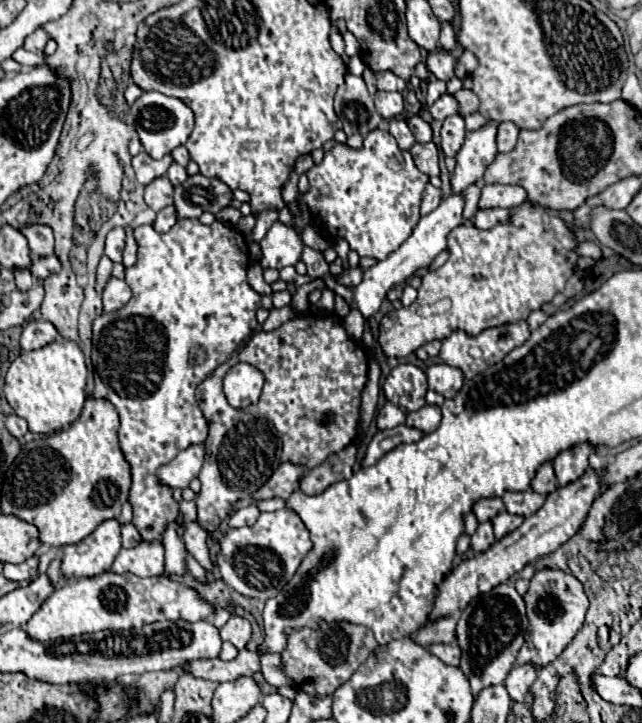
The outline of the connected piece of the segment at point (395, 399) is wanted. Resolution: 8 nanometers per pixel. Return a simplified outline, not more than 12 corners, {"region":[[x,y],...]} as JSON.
{"region":[[398,364],[384,380],[384,396],[404,414],[426,400],[426,374]]}

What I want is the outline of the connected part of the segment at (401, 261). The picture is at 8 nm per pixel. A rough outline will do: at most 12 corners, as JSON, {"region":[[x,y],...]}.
{"region":[[462,194],[420,218],[412,236],[386,260],[364,270],[358,286],[328,288],[368,320],[386,292],[446,248],[462,224]]}

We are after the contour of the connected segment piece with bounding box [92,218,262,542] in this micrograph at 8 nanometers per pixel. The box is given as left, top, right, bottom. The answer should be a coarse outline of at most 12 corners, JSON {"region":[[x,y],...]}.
{"region":[[236,228],[134,230],[130,302],[94,320],[132,524],[208,422],[196,386],[258,326]]}

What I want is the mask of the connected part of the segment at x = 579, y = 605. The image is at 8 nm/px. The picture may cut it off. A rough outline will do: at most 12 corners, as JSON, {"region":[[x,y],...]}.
{"region":[[538,570],[516,664],[554,662],[584,624],[578,578]]}

